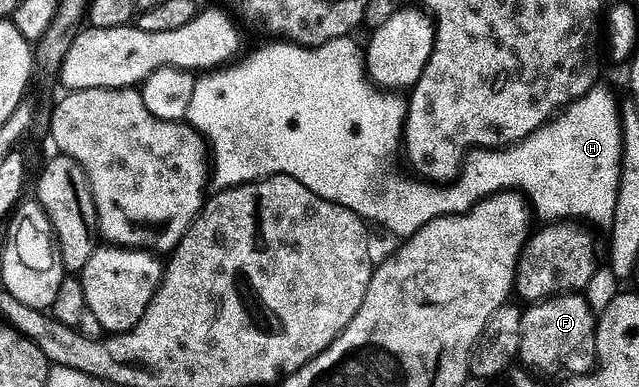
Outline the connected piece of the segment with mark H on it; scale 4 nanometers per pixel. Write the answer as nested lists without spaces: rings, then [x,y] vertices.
[[[353,36],[341,37],[335,41],[329,41],[323,45],[313,47],[303,47],[289,43],[270,43],[274,45],[268,46],[267,49],[258,49],[251,57],[243,56],[241,60],[231,64],[229,67],[207,72],[205,75],[197,78],[196,91],[192,95],[192,107],[188,107],[186,121],[198,134],[205,137],[212,146],[212,181],[213,184],[218,184],[217,188],[219,190],[231,189],[237,185],[250,185],[253,181],[262,180],[263,177],[288,175],[292,179],[304,183],[304,187],[308,187],[308,191],[312,191],[332,203],[348,207],[353,213],[360,214],[367,222],[373,223],[375,221],[376,224],[383,225],[388,232],[395,233],[399,239],[416,235],[416,231],[420,231],[425,225],[432,223],[432,219],[451,217],[457,213],[467,213],[472,211],[472,207],[476,207],[484,198],[491,197],[493,193],[504,193],[507,191],[517,191],[523,194],[532,210],[533,216],[537,220],[539,217],[539,222],[542,223],[573,221],[585,223],[590,227],[599,225],[603,231],[609,230],[613,226],[618,192],[620,191],[620,179],[622,178],[622,114],[620,112],[620,104],[618,105],[617,99],[614,98],[613,91],[602,89],[603,87],[596,87],[592,91],[588,91],[588,95],[584,95],[578,101],[573,101],[570,105],[567,105],[553,121],[549,121],[548,124],[537,129],[530,137],[526,137],[523,141],[518,142],[517,145],[512,145],[505,149],[474,150],[463,161],[462,172],[458,174],[452,187],[443,187],[438,183],[423,183],[418,179],[413,179],[414,181],[390,181],[386,185],[386,190],[378,197],[378,193],[374,188],[377,187],[378,176],[381,175],[382,168],[386,165],[386,156],[397,145],[399,148],[404,141],[408,101],[405,96],[399,95],[397,92],[379,91],[375,88],[367,76],[363,50],[360,47],[358,50],[358,45],[354,40]]]

